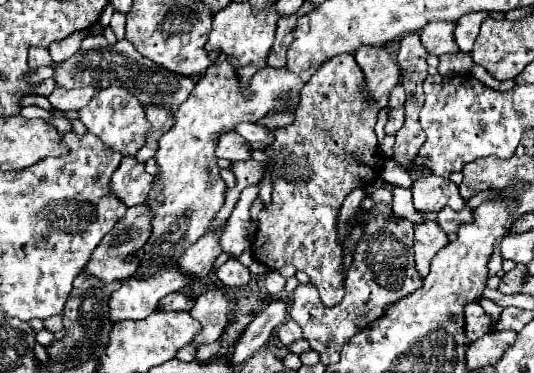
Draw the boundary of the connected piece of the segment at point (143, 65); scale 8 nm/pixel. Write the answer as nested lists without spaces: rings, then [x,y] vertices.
[[[86,36],[82,40],[80,50],[60,62],[54,68],[54,80],[62,88],[86,88],[86,86],[118,86],[124,90],[130,90],[142,106],[164,106],[164,108],[174,108],[186,102],[190,96],[190,80],[192,78],[182,78],[182,74],[174,74],[172,70],[166,70],[164,66],[158,66],[156,62],[150,62],[138,54],[138,50],[128,42],[128,40],[118,40],[116,44],[108,44],[104,36]]]

